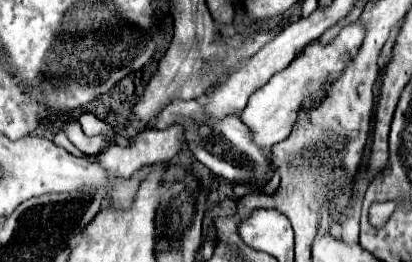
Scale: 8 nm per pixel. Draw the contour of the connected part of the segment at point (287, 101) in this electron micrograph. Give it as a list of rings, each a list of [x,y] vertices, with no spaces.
[[[353,21],[345,25],[339,35],[331,39],[331,43],[323,45],[319,39],[309,43],[305,51],[295,57],[287,69],[275,73],[267,81],[267,85],[257,89],[249,97],[249,103],[241,113],[241,121],[253,133],[253,141],[263,149],[271,149],[273,145],[289,137],[289,133],[297,125],[297,115],[301,113],[301,109],[305,109],[305,105],[313,105],[313,101],[321,101],[321,93],[325,93],[325,81],[329,81],[329,77],[337,77],[337,73],[345,69],[349,59],[357,55],[357,49],[361,47],[363,39],[365,25],[361,25],[361,21]]]

